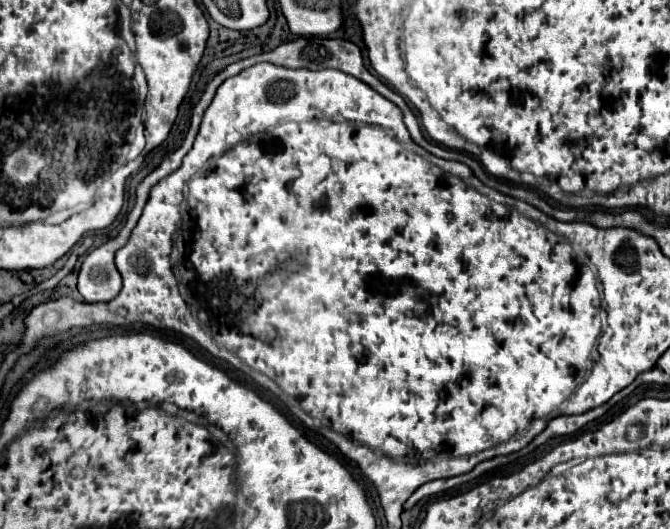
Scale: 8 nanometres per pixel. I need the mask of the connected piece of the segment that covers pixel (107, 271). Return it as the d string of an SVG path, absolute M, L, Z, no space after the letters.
M123 227L115 239L103 243L101 247L93 249L87 255L87 259L81 265L79 283L77 283L77 289L85 301L101 303L101 301L111 301L119 295L121 275L115 267L115 253L127 243L129 235L131 231Z

